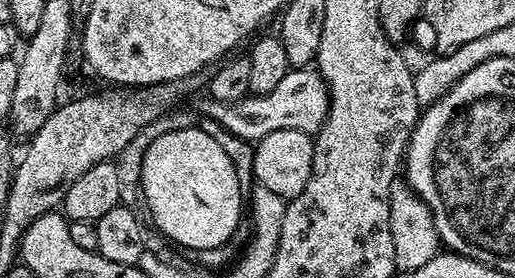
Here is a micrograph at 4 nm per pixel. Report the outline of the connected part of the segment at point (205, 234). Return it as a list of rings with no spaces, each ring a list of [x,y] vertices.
[[[168,129],[165,133],[160,133],[144,149],[144,158],[140,161],[140,189],[144,192],[144,201],[148,204],[148,213],[152,216],[152,221],[173,241],[176,245],[181,245],[184,249],[212,249],[216,241],[228,241],[236,233],[236,228],[240,225],[240,212],[245,212],[246,197],[240,194],[242,179],[238,171],[234,171],[234,157],[224,150],[224,145],[216,137],[211,137],[204,129]]]

